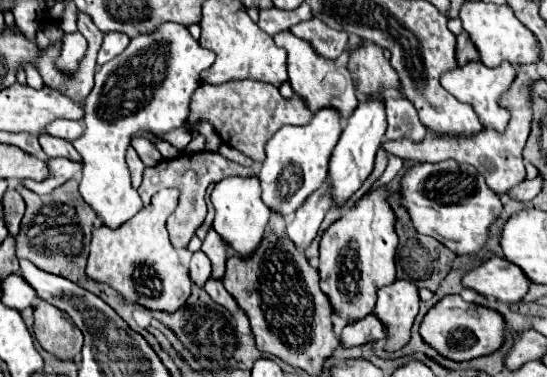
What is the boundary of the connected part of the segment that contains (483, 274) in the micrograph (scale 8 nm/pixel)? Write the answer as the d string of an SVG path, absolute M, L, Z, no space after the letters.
M491 258L483 262L481 266L469 270L461 282L465 288L471 288L485 298L491 296L507 304L519 302L531 286L521 268L507 262L505 258Z

